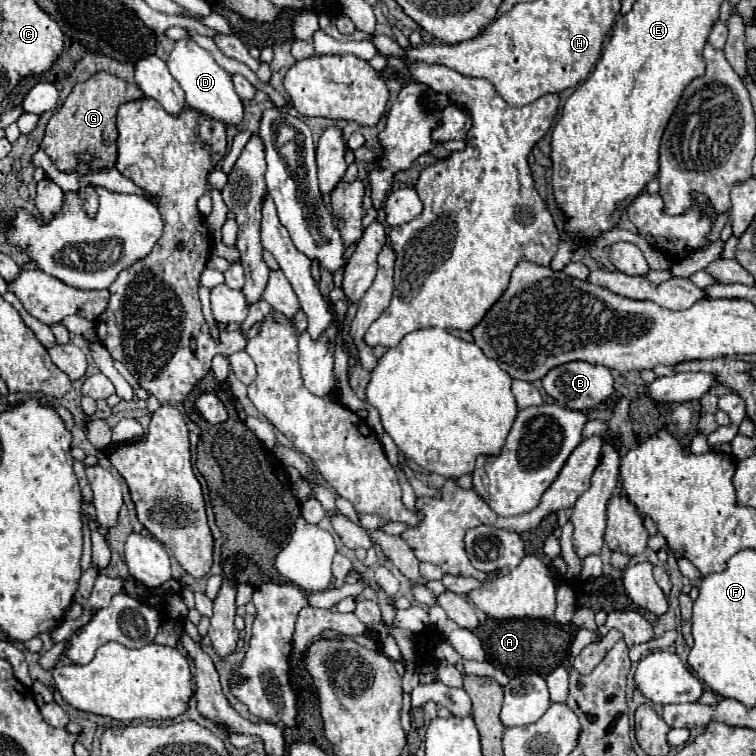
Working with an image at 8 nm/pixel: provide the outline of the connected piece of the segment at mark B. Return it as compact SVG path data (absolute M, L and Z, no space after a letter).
M570 361L570 363L564 363L564 365L558 365L558 367L550 369L544 375L542 385L544 385L544 391L550 397L554 397L558 405L578 409L578 411L592 409L600 401L610 399L612 393L614 393L614 379L610 375L610 369L606 369L604 365L586 363L586 361Z

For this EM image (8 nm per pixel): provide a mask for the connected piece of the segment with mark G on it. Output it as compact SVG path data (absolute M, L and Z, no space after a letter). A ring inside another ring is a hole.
M96 73L88 81L78 83L72 93L66 97L64 105L58 109L58 113L52 115L52 119L46 125L46 135L40 143L42 151L52 159L52 163L60 171L74 171L80 163L80 155L92 155L94 161L90 167L94 171L98 169L110 169L116 165L116 113L122 103L126 103L126 81L122 81L116 75L110 73Z

